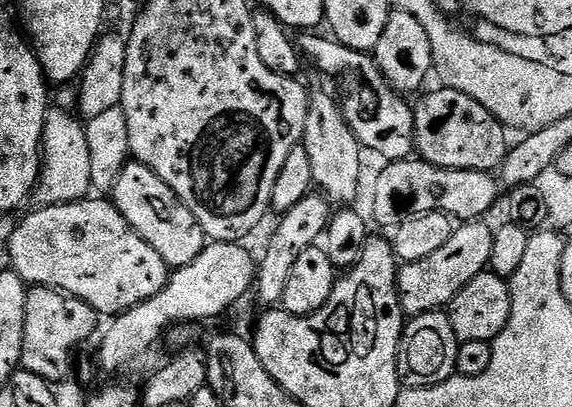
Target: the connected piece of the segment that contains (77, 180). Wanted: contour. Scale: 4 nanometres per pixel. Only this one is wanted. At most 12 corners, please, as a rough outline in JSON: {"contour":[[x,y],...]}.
{"contour":[[50,109],[43,132],[42,206],[91,190],[85,127]]}

